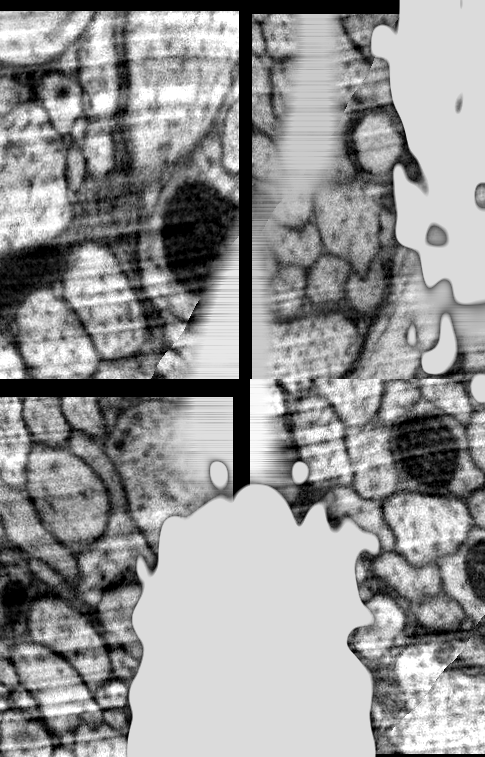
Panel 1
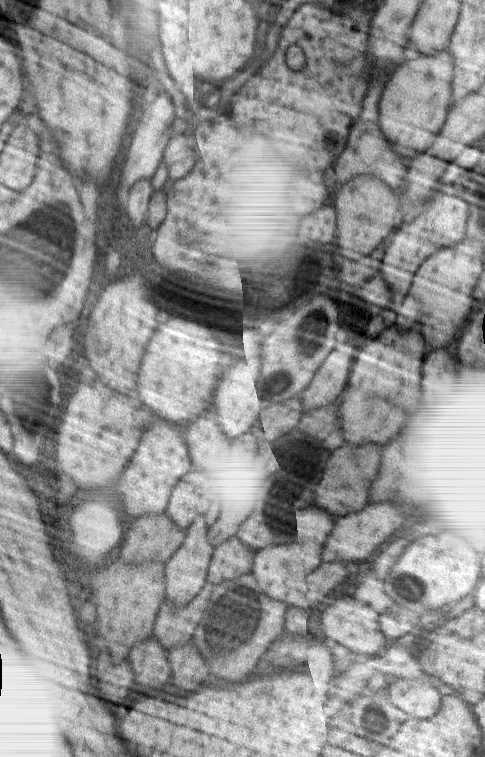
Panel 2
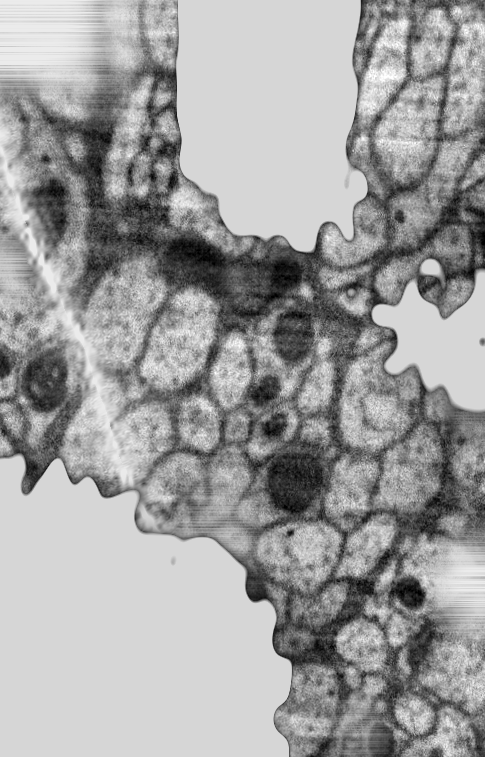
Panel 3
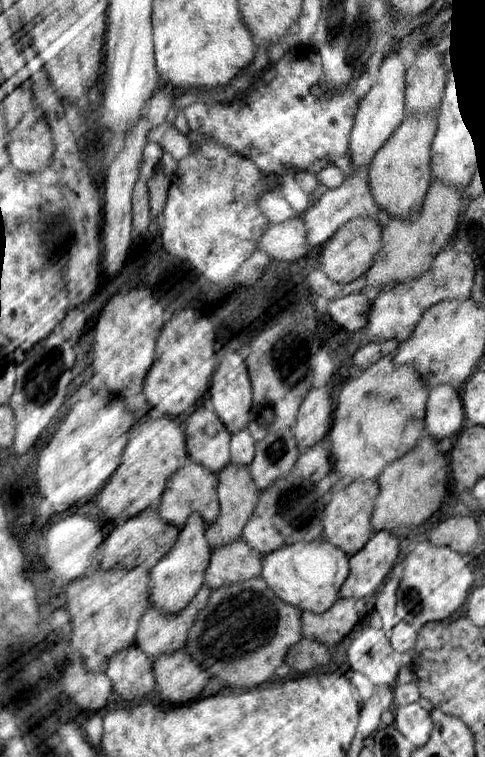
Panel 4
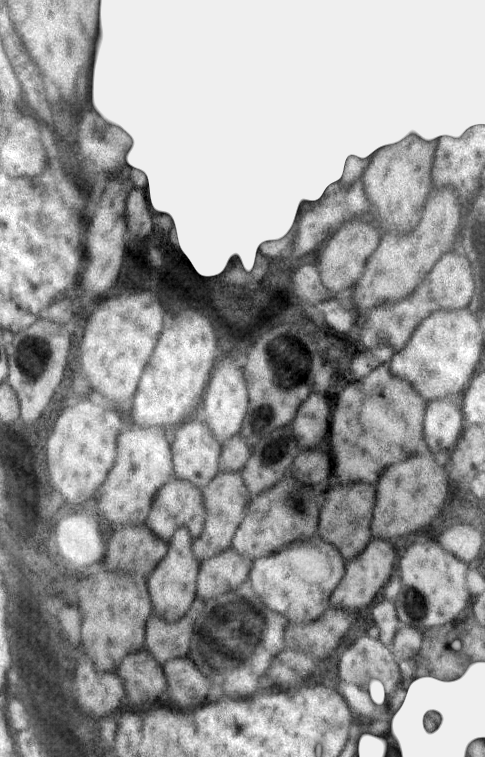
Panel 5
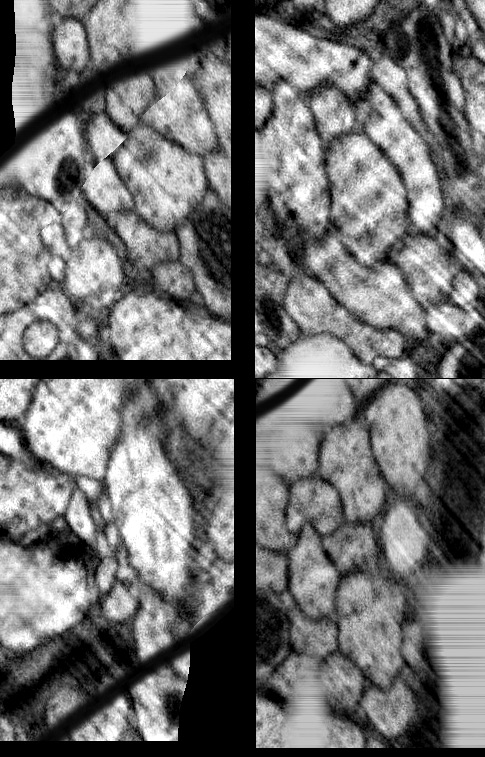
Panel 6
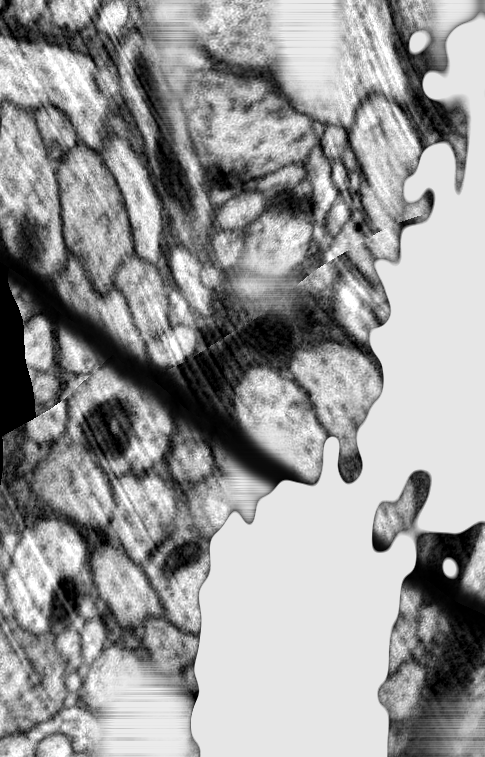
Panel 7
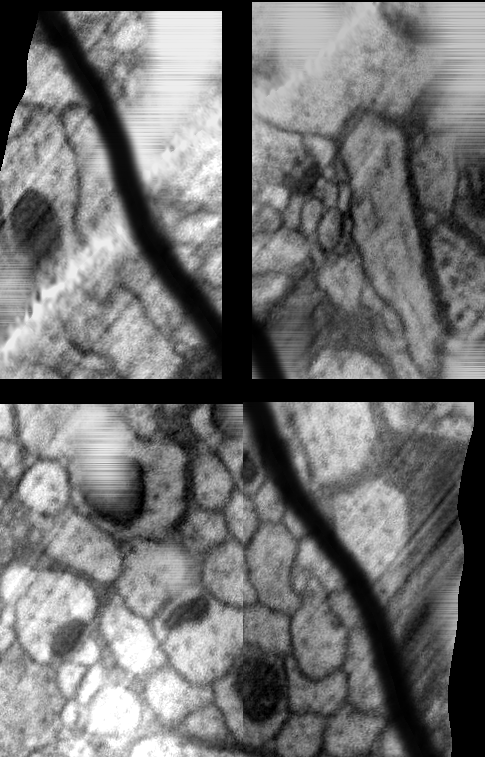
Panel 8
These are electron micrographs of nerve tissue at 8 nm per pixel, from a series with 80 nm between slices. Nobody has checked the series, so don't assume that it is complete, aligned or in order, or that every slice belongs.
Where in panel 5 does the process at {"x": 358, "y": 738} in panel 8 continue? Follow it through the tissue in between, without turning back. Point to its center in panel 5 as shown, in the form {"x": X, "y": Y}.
{"x": 143, "y": 676}

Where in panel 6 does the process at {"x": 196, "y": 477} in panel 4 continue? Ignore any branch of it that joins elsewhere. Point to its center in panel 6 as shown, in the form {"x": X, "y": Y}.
{"x": 313, "y": 501}

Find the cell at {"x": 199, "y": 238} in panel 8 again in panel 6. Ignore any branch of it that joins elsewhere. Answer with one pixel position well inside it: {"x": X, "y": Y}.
{"x": 11, "y": 559}

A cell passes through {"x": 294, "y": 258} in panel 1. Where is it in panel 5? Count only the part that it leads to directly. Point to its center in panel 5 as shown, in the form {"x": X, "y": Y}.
{"x": 166, "y": 641}

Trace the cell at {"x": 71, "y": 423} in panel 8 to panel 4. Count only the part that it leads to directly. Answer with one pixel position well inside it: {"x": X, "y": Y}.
{"x": 448, "y": 346}

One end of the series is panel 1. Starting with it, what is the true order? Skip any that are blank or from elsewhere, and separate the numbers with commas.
1, 2, 3, 4, 5, 6, 7, 8

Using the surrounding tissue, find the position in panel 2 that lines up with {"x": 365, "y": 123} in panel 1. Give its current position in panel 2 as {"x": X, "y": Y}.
{"x": 110, "y": 497}

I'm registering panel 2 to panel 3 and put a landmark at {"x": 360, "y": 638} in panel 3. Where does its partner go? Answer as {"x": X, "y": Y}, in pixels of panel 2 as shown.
{"x": 351, "y": 626}

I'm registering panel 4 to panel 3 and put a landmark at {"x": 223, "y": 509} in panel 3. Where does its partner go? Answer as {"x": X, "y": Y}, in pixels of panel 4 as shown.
{"x": 236, "y": 521}

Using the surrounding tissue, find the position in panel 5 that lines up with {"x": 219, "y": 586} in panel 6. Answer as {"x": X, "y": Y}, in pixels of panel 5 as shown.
{"x": 39, "y": 209}

